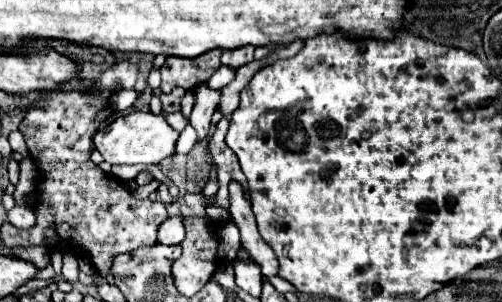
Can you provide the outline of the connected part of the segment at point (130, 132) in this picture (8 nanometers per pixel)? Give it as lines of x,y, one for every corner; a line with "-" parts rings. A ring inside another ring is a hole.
135,110
115,118
105,130
97,130
93,144
109,164
159,164
165,156
173,154
179,134
165,122
165,116

